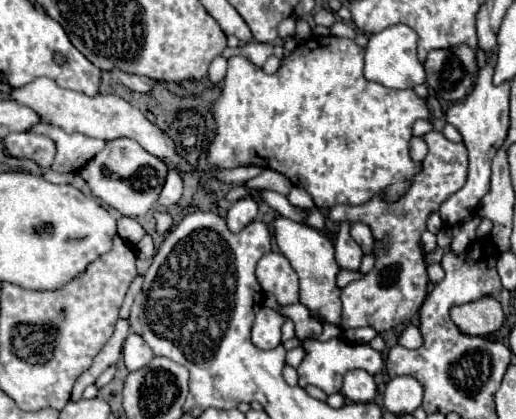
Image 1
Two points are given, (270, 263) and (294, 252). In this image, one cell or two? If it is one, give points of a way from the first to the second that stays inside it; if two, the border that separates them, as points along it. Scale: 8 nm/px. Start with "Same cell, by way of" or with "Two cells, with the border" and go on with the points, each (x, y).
Two cells, with the border (280, 252), (289, 260), (297, 273), (299, 303)

